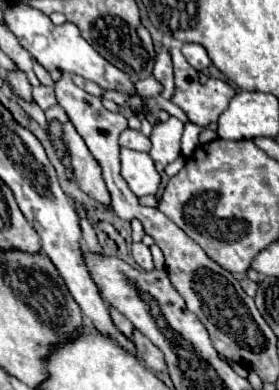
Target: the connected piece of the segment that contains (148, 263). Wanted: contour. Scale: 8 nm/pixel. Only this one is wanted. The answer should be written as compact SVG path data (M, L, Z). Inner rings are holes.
M136 242L132 244L132 256L134 260L144 268L144 270L152 270L154 268L154 262L152 262L152 254L150 254L150 248L142 242Z

